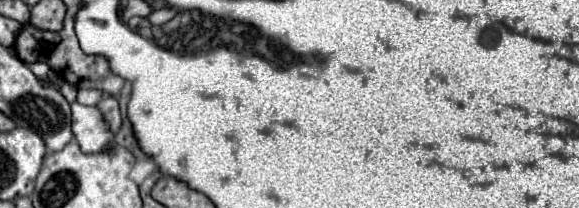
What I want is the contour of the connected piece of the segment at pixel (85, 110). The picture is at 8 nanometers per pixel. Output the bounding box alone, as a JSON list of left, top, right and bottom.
[71,103,113,153]

